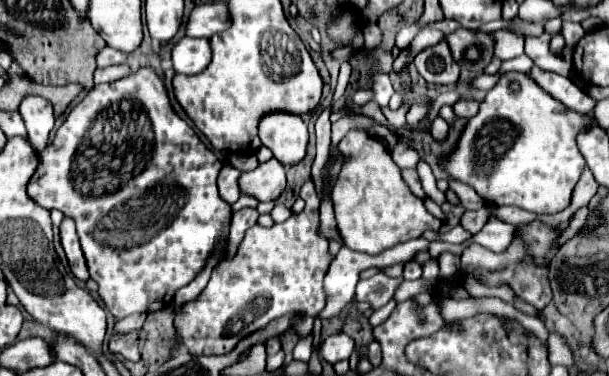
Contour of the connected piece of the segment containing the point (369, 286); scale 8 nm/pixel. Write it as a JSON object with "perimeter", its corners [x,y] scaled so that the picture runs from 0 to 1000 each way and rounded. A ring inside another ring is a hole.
{"perimeter":[[[621,723],[617,734],[594,745],[585,761],[585,798],[588,803],[608,803],[614,824],[627,819],[644,798],[647,771],[654,766],[657,750],[660,750],[660,739],[647,745],[647,739],[637,739],[634,729],[627,729],[627,723]]]}

